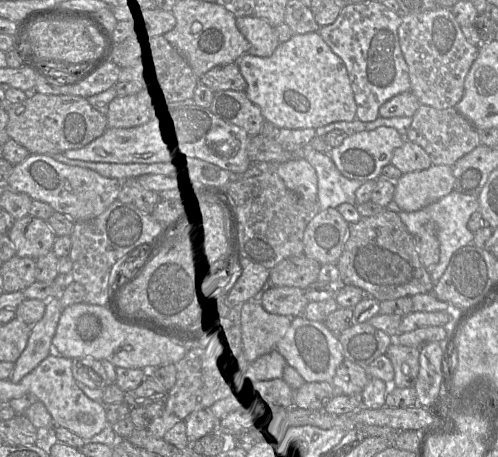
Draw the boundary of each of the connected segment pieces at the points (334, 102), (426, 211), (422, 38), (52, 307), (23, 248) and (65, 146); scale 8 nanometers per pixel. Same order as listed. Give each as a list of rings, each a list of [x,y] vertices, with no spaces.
[[[318,32],[293,35],[288,41],[280,43],[267,58],[247,53],[237,61],[237,65],[247,83],[247,97],[261,109],[266,121],[280,129],[317,129],[330,123],[356,119],[357,105],[347,69]]]
[[[454,190],[418,211],[405,212],[398,207],[394,200],[387,205],[386,209],[395,212],[399,216],[412,236],[416,235],[424,224],[435,224],[435,232],[440,245],[440,258],[437,265],[429,270],[433,284],[443,275],[453,254],[460,248],[473,243],[474,233],[468,229],[467,223],[471,215],[479,210],[477,197],[464,195]]]
[[[437,7],[418,14],[401,15],[398,30],[410,78],[410,91],[421,105],[436,109],[455,108],[464,94],[465,78],[478,55],[449,8]]]
[[[54,297],[46,301],[44,316],[40,321],[31,326],[27,346],[20,357],[14,362],[15,367],[9,377],[11,382],[19,382],[54,352],[52,339],[63,309],[64,307],[58,298]]]
[[[31,215],[16,219],[7,235],[16,255],[33,259],[52,251],[56,238],[46,220]]]
[[[33,91],[25,101],[5,104],[5,108],[9,116],[7,134],[32,154],[56,155],[83,148],[108,128],[106,115],[94,108],[87,98],[76,95],[52,95]]]

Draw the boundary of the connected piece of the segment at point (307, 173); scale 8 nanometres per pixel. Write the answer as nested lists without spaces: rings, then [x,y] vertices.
[[[297,158],[275,166],[275,171],[292,191],[310,202],[316,202],[318,180],[315,169],[304,158]]]

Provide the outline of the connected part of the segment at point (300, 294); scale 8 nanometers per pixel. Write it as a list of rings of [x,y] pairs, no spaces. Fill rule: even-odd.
[[[296,287],[270,288],[260,302],[266,312],[290,318],[301,316],[308,303],[304,290]]]

